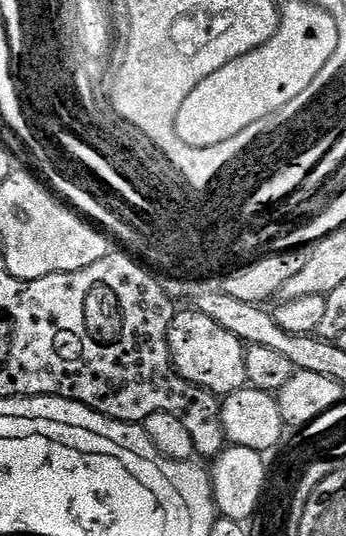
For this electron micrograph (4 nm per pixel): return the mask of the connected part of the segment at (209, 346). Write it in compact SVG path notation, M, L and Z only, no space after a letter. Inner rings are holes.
M194 308L180 309L171 322L167 339L171 349L171 363L186 382L216 396L232 394L248 385L245 372L247 346L240 338L233 336L233 332L225 332L221 324L209 320L209 316Z

